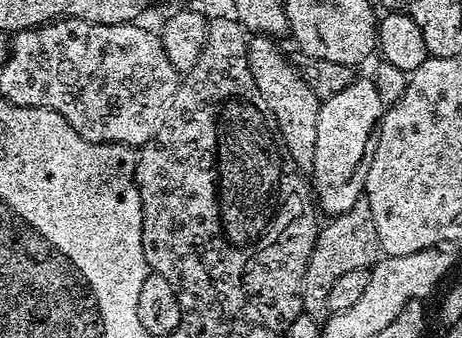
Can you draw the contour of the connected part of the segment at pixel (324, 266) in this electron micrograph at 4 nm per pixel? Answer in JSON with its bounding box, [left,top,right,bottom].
[303,199,382,321]

